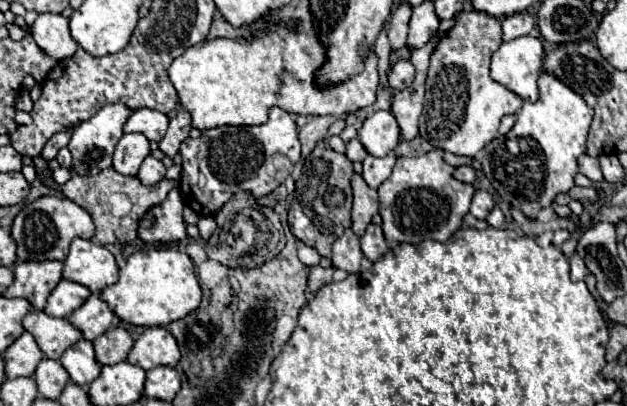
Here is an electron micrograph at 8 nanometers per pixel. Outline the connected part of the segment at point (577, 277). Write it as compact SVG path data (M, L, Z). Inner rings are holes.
M573 253L573 255L569 257L569 263L571 263L571 279L573 279L573 281L585 281L587 287L589 287L589 291L597 297L597 291L595 291L595 277L587 271L583 259L581 259L577 253Z

